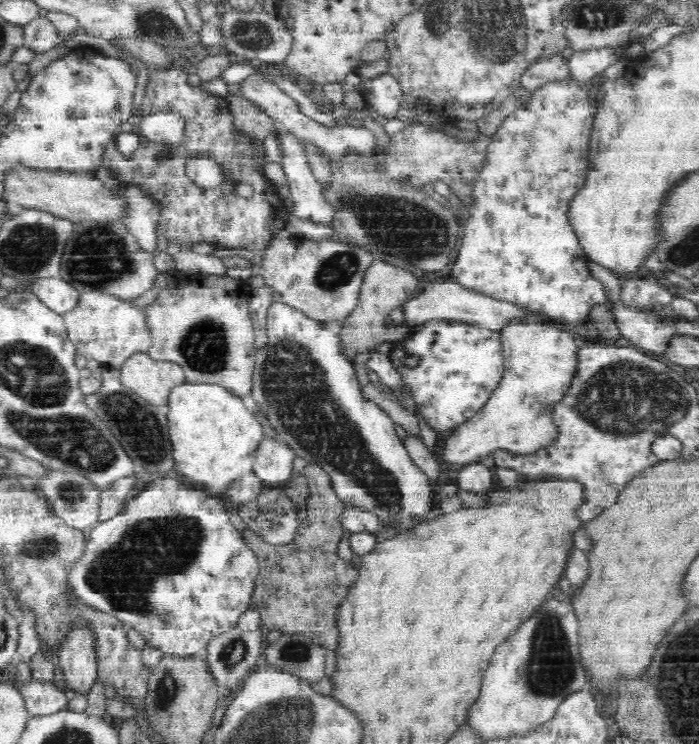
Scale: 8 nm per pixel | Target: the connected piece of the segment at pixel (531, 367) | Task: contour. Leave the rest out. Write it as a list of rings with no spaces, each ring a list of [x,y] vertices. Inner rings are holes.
[[[512,322],[501,330],[504,374],[502,381],[490,393],[484,407],[454,430],[442,448],[442,458],[451,463],[463,465],[480,463],[494,452],[508,451],[518,456],[532,454],[542,448],[552,446],[560,438],[560,425],[556,423],[555,409],[569,396],[570,388],[581,368],[580,345],[567,332],[555,326],[542,326],[535,322]]]

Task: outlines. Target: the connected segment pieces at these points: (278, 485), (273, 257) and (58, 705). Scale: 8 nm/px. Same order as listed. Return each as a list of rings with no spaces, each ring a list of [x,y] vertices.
[[[264,437],[253,457],[253,473],[267,490],[282,490],[292,480],[295,452],[289,446]]]
[[[286,229],[278,231],[268,246],[256,253],[259,253],[257,260],[260,261],[258,274],[264,286],[271,290],[273,300],[297,308],[312,320],[323,323],[329,320],[343,321],[348,316],[355,307],[364,271],[374,260],[370,252],[349,241],[345,242],[344,238],[300,239],[290,235]]]
[[[31,680],[18,687],[30,717],[50,715],[67,710],[68,698],[52,683]]]

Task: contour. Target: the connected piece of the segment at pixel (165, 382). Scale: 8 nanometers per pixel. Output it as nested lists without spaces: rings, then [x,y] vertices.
[[[148,351],[134,354],[120,370],[122,383],[156,406],[168,406],[173,388],[189,383],[180,364],[156,360]]]

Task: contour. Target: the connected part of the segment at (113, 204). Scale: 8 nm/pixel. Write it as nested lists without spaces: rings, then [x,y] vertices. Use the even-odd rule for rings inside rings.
[[[16,163],[2,173],[1,183],[1,198],[8,201],[11,207],[47,210],[76,222],[82,219],[121,218],[121,208],[125,205],[95,175],[86,171],[45,169]]]

